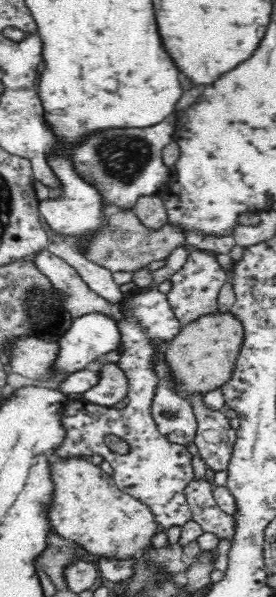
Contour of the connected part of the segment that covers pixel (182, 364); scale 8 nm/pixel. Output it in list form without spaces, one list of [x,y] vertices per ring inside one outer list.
[[[230,312],[205,314],[185,324],[183,330],[162,350],[172,382],[172,386],[167,384],[167,387],[184,398],[189,394],[205,395],[221,388],[233,376],[243,339],[242,324]]]

